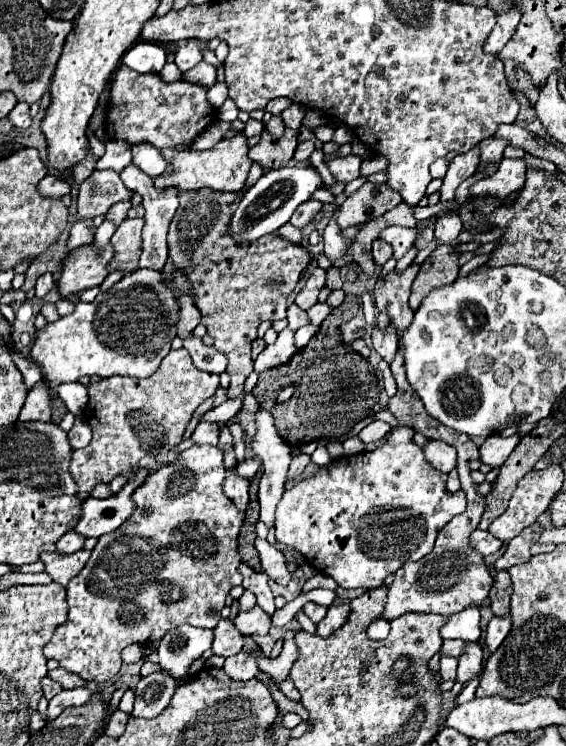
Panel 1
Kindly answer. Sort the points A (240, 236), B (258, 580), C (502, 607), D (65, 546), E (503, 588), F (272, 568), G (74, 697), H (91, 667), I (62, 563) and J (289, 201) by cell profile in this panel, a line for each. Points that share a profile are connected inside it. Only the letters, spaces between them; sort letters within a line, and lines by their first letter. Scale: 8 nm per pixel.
A J
B
C E
D
F
G
H
I

